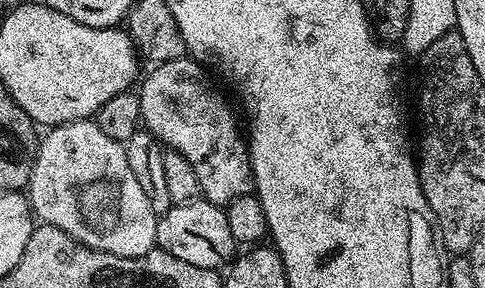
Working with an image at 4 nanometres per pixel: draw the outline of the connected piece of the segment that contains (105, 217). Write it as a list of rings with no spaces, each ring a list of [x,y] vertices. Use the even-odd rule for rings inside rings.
[[[95,119],[70,121],[48,128],[46,133],[39,143],[31,180],[25,186],[34,216],[44,225],[52,225],[65,231],[65,235],[69,235],[77,243],[90,249],[105,251],[109,255],[140,257],[156,248],[157,215],[145,191],[141,191],[141,183],[137,183],[137,178],[133,176],[133,167],[129,167],[124,142],[105,135]]]

